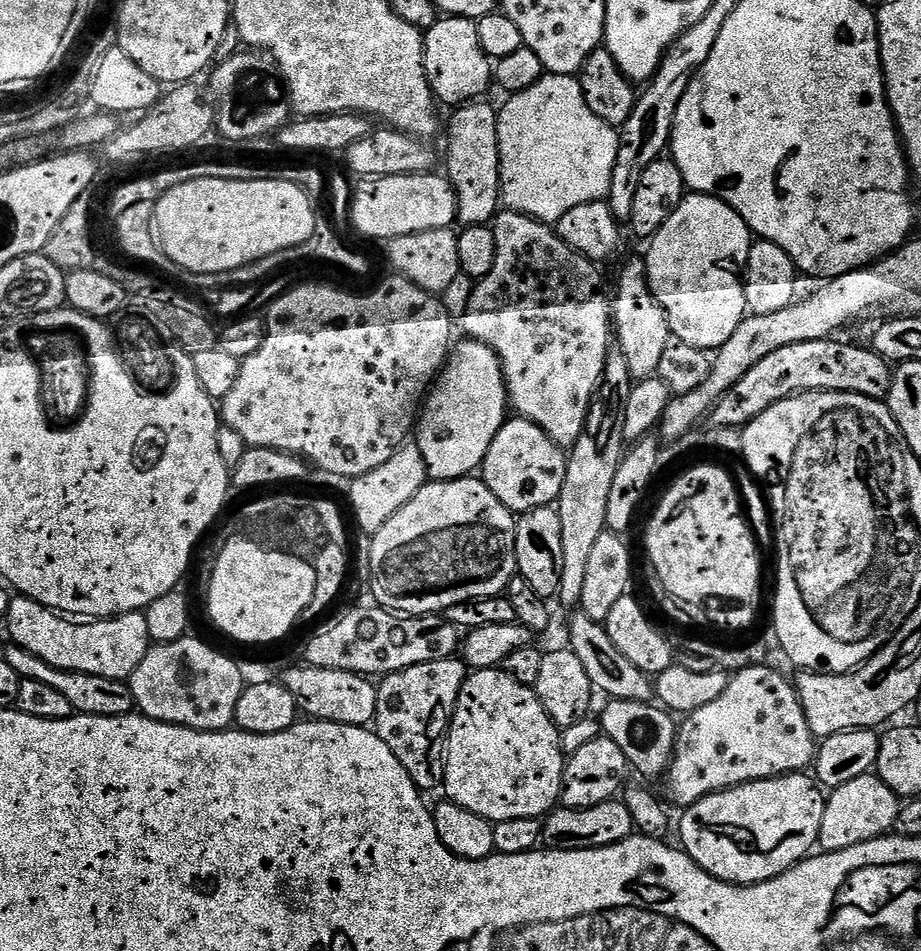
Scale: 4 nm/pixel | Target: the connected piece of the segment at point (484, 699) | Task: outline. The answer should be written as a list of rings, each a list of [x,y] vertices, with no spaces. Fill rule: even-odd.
[[[500,668],[473,671],[458,694],[452,725],[448,728],[442,792],[451,803],[493,822],[547,817],[557,807],[564,785],[566,757],[560,745],[560,734],[561,729],[546,714],[535,688],[514,682],[514,678]]]

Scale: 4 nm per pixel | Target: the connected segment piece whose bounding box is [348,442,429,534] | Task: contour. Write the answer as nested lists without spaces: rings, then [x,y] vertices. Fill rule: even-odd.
[[[412,442],[399,448],[394,458],[390,458],[390,462],[382,462],[378,470],[370,470],[365,476],[355,477],[351,481],[352,489],[348,492],[348,500],[352,503],[357,526],[368,532],[367,534],[382,530],[385,522],[394,514],[398,514],[398,510],[402,510],[402,506],[406,506],[406,502],[410,502],[410,498],[414,498],[414,494],[422,490],[428,479],[427,463],[422,458],[419,447]],[[400,464],[404,464],[404,468],[400,468]]]

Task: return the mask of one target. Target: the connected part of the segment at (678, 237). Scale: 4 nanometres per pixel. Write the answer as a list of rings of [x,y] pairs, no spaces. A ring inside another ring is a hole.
[[[701,192],[685,195],[647,245],[648,285],[668,319],[668,331],[688,346],[718,350],[746,319],[742,270],[747,269],[754,233],[726,202]]]

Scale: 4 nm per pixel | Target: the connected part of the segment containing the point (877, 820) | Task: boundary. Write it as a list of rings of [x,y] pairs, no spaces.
[[[875,774],[853,778],[851,782],[846,782],[846,786],[831,789],[824,802],[819,851],[850,850],[850,846],[889,835],[895,829],[901,803],[901,797],[896,796],[894,790],[890,790],[890,786],[886,786],[886,782]]]

